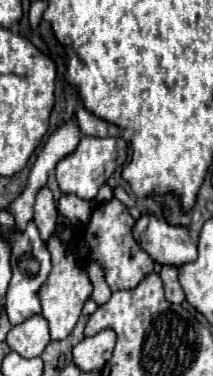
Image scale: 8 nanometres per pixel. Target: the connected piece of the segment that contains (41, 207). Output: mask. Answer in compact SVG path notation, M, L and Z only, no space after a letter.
M43 187L37 193L37 199L35 199L33 223L37 225L41 239L45 243L55 235L55 219L57 219L57 209L55 209L55 203L53 203L53 195L51 195L49 187Z

